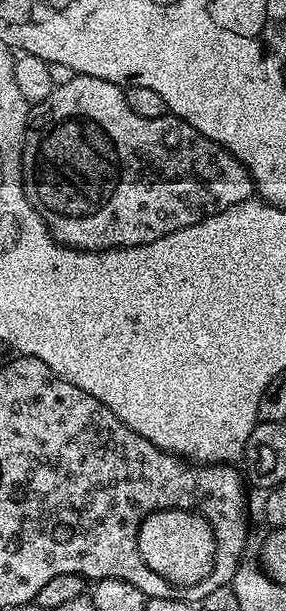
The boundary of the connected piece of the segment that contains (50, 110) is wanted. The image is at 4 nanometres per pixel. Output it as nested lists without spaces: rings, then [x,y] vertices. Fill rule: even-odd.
[[[86,74],[76,75],[75,78],[63,84],[54,86],[51,96],[45,102],[36,103],[29,119],[29,129],[25,131],[23,156],[21,157],[21,182],[27,192],[27,200],[39,212],[39,216],[47,224],[47,228],[58,242],[76,250],[118,250],[124,246],[151,244],[171,232],[179,232],[179,228],[187,228],[191,224],[199,224],[207,220],[207,216],[215,216],[235,204],[243,204],[248,198],[254,197],[255,187],[249,169],[225,147],[207,140],[191,124],[182,118],[166,116],[155,120],[143,120],[143,116],[135,116],[131,108],[127,108],[125,91],[118,83],[99,80]]]

